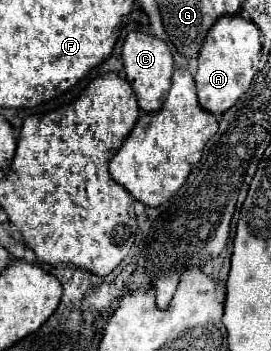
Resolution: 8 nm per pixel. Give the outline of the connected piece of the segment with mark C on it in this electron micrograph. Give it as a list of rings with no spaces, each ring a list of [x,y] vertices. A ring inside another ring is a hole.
[[[130,33],[122,47],[122,59],[124,59],[126,79],[136,93],[140,109],[144,113],[158,111],[162,103],[166,101],[166,93],[170,89],[170,81],[174,73],[174,61],[172,61],[172,53],[168,45],[162,39],[148,33]]]

